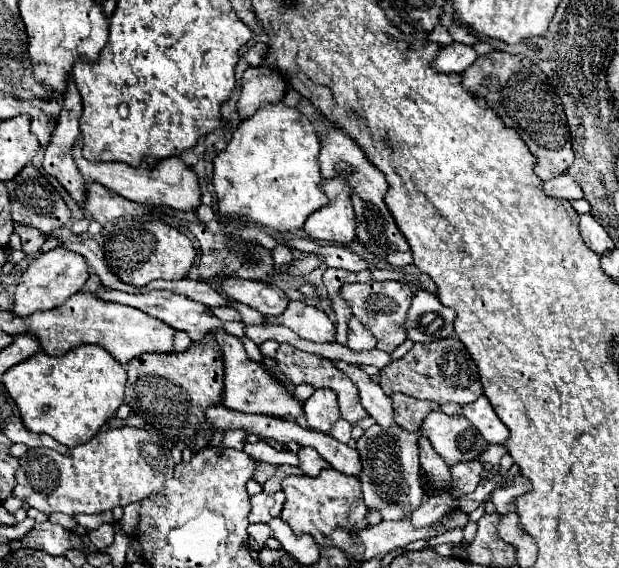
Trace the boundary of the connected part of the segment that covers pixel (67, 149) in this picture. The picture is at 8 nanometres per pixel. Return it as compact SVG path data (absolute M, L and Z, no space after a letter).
M70 80L70 82L68 82L68 88L66 88L66 94L64 94L64 98L62 98L62 112L60 112L60 118L58 118L56 130L54 130L54 134L52 134L52 142L50 142L48 148L46 148L44 170L46 170L46 174L54 176L54 178L66 188L66 192L76 200L76 204L78 204L80 208L84 208L84 204L86 204L86 180L82 178L82 174L80 174L80 170L76 168L74 158L72 158L74 142L80 138L80 126L78 126L80 114L82 114L80 94L78 94L74 82Z

